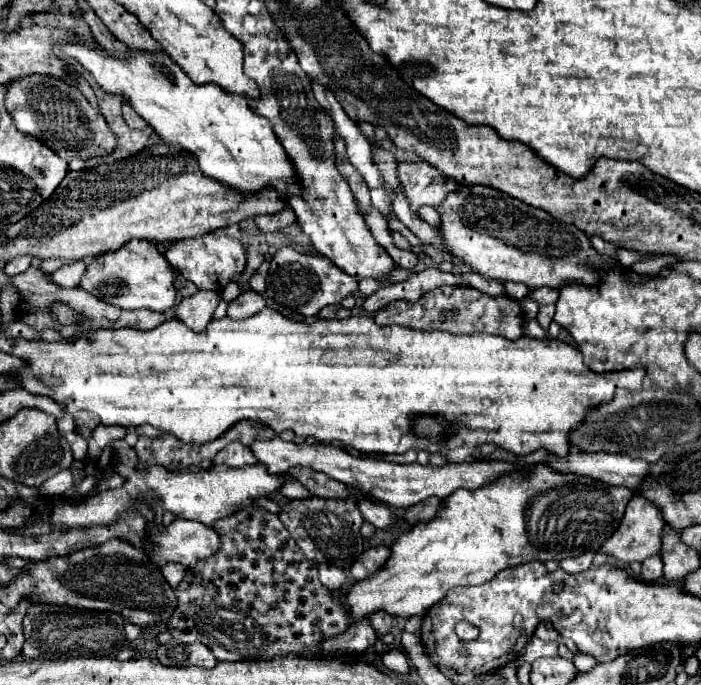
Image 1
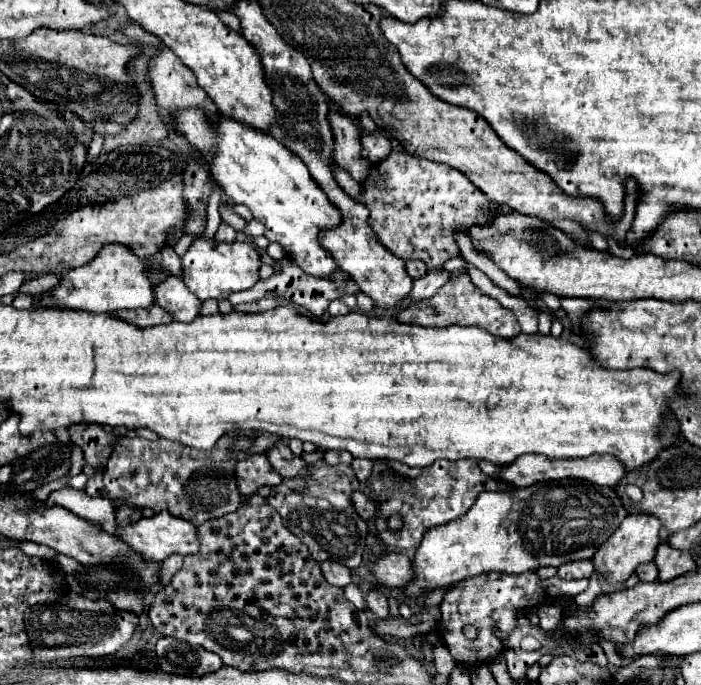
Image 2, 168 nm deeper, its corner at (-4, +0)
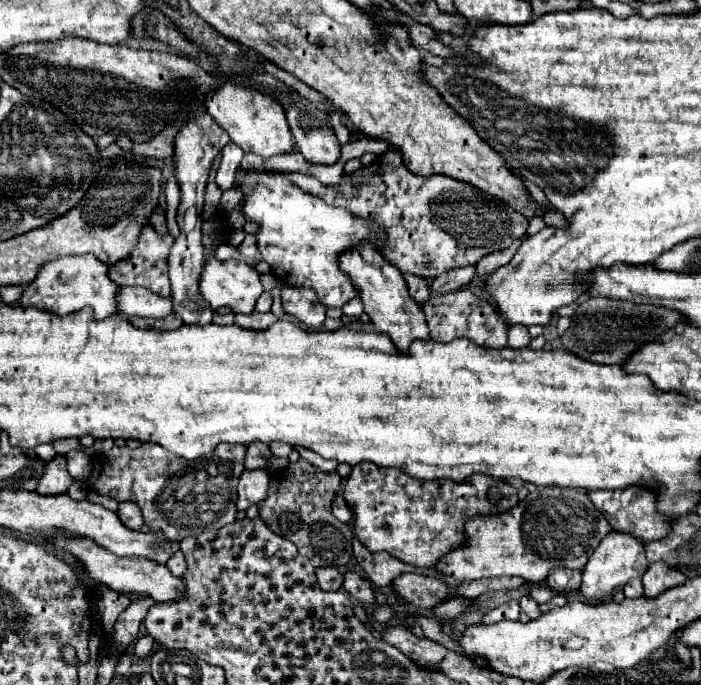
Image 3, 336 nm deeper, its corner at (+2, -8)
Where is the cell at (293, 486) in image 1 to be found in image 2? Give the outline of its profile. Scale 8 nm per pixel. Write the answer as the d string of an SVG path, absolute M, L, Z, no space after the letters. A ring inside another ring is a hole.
M252 454L236 462L236 484L242 496L252 496L262 484L276 486L282 476L272 468L266 454Z

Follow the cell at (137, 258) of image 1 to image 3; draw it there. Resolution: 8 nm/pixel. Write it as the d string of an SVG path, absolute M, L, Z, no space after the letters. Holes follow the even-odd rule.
M92 254L66 256L66 258L58 258L54 262L46 262L44 266L38 268L36 278L30 284L26 284L20 304L44 308L44 310L60 314L60 316L82 310L84 306L92 306L94 318L102 320L110 314L116 314L114 294L118 292L118 286L114 286L114 282L110 282L110 278L106 276L106 268L108 266L104 262L98 262L98 258L94 258Z

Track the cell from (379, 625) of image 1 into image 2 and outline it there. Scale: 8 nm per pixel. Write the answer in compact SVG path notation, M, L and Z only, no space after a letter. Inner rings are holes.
M370 590L366 596L366 604L368 608L378 616L378 618L388 618L390 616L390 608L388 608L388 600L382 592L378 590Z

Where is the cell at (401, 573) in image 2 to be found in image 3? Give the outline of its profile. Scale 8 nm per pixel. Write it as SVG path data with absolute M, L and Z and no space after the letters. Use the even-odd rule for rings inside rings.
M402 574L394 580L392 588L402 600L422 608L434 608L450 598L450 588L442 578Z

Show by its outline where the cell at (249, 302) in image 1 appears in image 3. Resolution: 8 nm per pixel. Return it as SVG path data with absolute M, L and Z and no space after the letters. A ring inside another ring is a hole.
M254 312L250 316L244 316L244 314L236 314L236 324L246 328L246 330L266 330L270 328L278 318L272 314L272 312L266 312L266 314L260 314L260 312Z

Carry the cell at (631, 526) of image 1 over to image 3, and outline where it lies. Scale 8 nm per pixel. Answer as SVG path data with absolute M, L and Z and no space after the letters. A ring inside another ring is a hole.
M610 532L602 542L596 546L594 554L590 554L590 562L586 562L582 570L582 584L580 584L580 594L592 602L602 602L608 600L614 592L622 590L624 584L632 578L642 578L646 572L648 562L644 558L642 542L630 538L630 534L618 534Z

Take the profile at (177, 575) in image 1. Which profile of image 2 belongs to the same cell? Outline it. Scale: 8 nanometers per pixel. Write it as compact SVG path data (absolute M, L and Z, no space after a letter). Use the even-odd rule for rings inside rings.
M176 554L176 556L168 556L168 558L160 564L160 578L162 578L162 584L164 584L164 586L168 586L168 584L172 582L170 578L174 578L174 574L180 570L182 560L184 560L184 558L180 558L180 556Z

